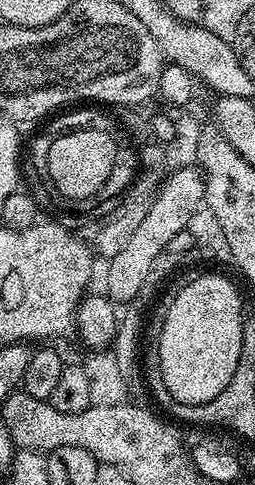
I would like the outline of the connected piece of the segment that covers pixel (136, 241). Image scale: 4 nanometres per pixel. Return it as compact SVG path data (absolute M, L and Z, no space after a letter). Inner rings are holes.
M191 166L176 171L174 175L171 173L161 183L152 201L145 207L147 210L141 211L136 232L129 238L128 244L121 248L116 256L109 258L107 266L110 267L106 270L104 290L111 299L126 304L129 303L126 302L129 298L136 297L145 288L146 281L149 280L150 273L158 262L158 257L166 254L168 240L172 240L176 232L185 230L191 225L190 217L197 212L198 206L200 210L206 196L206 182L202 179L202 171Z

